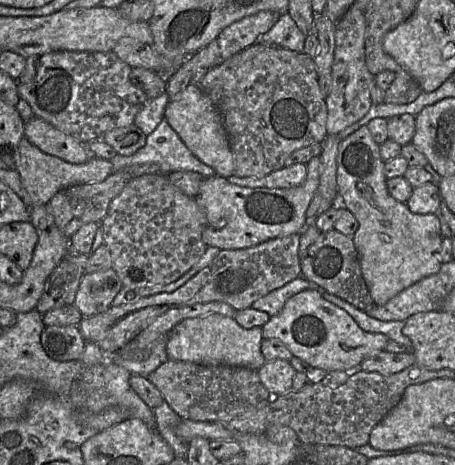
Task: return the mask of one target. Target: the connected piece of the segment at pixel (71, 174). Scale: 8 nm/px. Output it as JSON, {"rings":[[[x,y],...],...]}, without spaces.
{"rings":[[[25,137],[19,143],[19,154],[20,158],[16,171],[19,173],[21,182],[30,198],[30,206],[46,205],[57,192],[64,188],[102,182],[114,172],[110,160],[92,157],[86,163],[73,164],[44,153]]]}

